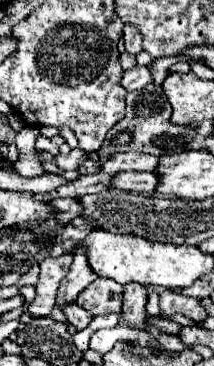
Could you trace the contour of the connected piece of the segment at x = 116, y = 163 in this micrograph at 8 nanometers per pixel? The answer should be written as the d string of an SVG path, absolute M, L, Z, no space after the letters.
M117 153L101 163L101 171L115 175L119 171L153 171L157 167L157 157L149 153Z

